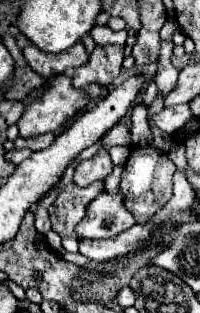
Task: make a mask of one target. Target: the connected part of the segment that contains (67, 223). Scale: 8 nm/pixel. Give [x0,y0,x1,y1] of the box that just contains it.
[49,183,103,237]

